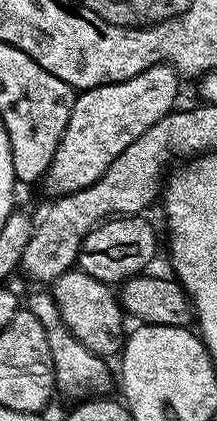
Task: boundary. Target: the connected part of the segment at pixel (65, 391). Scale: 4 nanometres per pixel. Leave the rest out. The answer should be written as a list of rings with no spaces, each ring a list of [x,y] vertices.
[[[38,288],[35,294],[25,295],[24,306],[32,312],[32,316],[36,316],[36,320],[40,320],[40,324],[44,328],[44,336],[48,340],[48,352],[52,352],[52,368],[54,369],[54,385],[59,395],[63,394],[66,398],[74,398],[73,400],[93,400],[99,396],[109,395],[110,389],[115,389],[116,378],[110,375],[111,363],[107,359],[96,356],[92,352],[88,352],[88,348],[84,348],[84,344],[80,344],[80,340],[76,340],[76,336],[72,336],[72,328],[68,328],[68,324],[64,324],[64,316],[60,316],[60,308],[56,308],[56,300],[53,293],[46,288]]]

